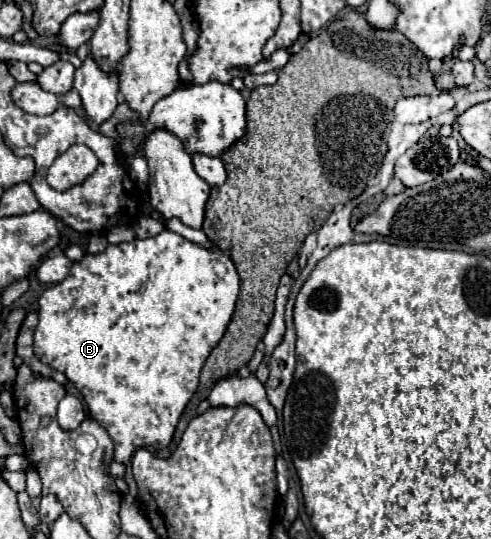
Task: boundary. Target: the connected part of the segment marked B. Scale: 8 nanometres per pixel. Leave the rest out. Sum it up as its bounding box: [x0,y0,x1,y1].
[35,230,239,464]

